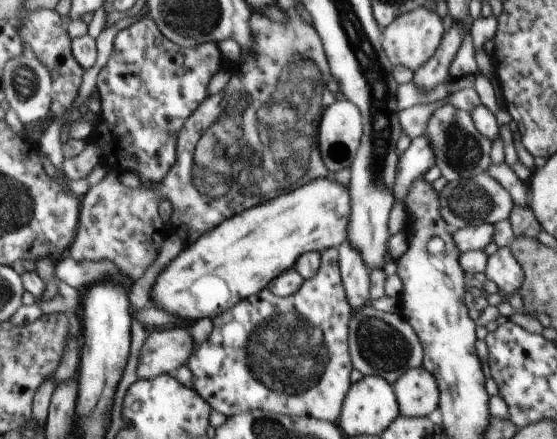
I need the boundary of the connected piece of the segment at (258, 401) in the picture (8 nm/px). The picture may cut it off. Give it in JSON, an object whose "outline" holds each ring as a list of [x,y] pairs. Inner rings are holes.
{"outline":[[[337,247],[324,249],[321,254],[321,263],[318,272],[309,279],[305,279],[298,292],[294,294],[279,297],[269,288],[264,288],[262,292],[238,302],[232,310],[220,314],[218,318],[214,318],[214,332],[189,356],[187,366],[193,374],[192,389],[195,389],[199,395],[211,406],[212,410],[218,411],[227,418],[235,414],[260,409],[272,414],[288,415],[291,417],[312,417],[321,421],[338,423],[344,397],[350,390],[352,382],[350,381],[350,372],[352,372],[353,364],[349,349],[349,322],[353,316],[354,309],[349,305],[346,298],[345,288],[341,279],[339,269],[339,252]]]}

